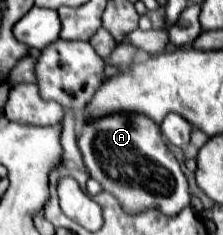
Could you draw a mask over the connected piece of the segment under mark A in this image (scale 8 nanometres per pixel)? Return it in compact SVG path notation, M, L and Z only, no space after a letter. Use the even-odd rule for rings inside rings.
M116 112L90 120L82 126L78 148L90 176L98 180L106 192L118 196L128 212L158 208L166 214L178 214L182 208L190 206L186 176L168 150L160 126L152 118L138 112Z

